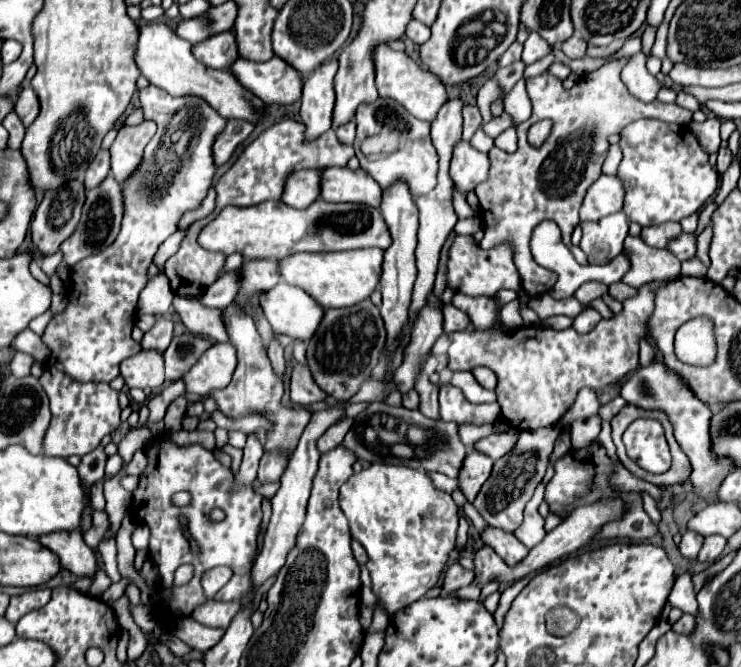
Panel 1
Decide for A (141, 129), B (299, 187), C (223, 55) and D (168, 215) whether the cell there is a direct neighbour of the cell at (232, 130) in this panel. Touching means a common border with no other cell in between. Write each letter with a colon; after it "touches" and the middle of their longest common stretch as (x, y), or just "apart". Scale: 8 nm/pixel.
A: apart
B: apart
C: apart
D: touches (212, 144)

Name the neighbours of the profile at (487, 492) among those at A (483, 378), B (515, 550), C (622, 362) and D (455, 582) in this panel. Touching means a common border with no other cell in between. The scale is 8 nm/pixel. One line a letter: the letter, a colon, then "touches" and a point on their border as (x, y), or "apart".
A: apart
B: touches (500, 528)
C: touches (538, 427)
D: apart

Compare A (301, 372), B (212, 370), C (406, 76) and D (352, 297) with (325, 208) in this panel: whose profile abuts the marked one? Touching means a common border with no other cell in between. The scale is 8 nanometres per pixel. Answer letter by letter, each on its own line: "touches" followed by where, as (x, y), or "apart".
A: apart
B: apart
C: apart
D: touches (332, 251)

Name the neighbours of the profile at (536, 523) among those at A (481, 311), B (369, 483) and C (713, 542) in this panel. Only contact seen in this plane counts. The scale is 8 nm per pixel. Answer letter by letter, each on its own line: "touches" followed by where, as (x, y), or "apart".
A: apart
B: apart
C: apart

